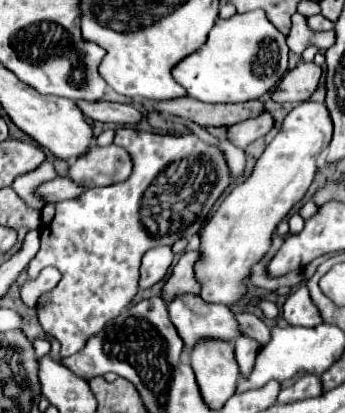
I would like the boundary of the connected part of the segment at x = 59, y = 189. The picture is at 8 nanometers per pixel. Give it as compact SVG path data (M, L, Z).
M56 177L54 181L44 183L44 185L36 191L38 199L44 199L46 203L48 203L48 201L76 199L76 197L80 197L82 193L84 193L84 187L78 185L78 183L74 183L74 181L68 179L68 177Z

